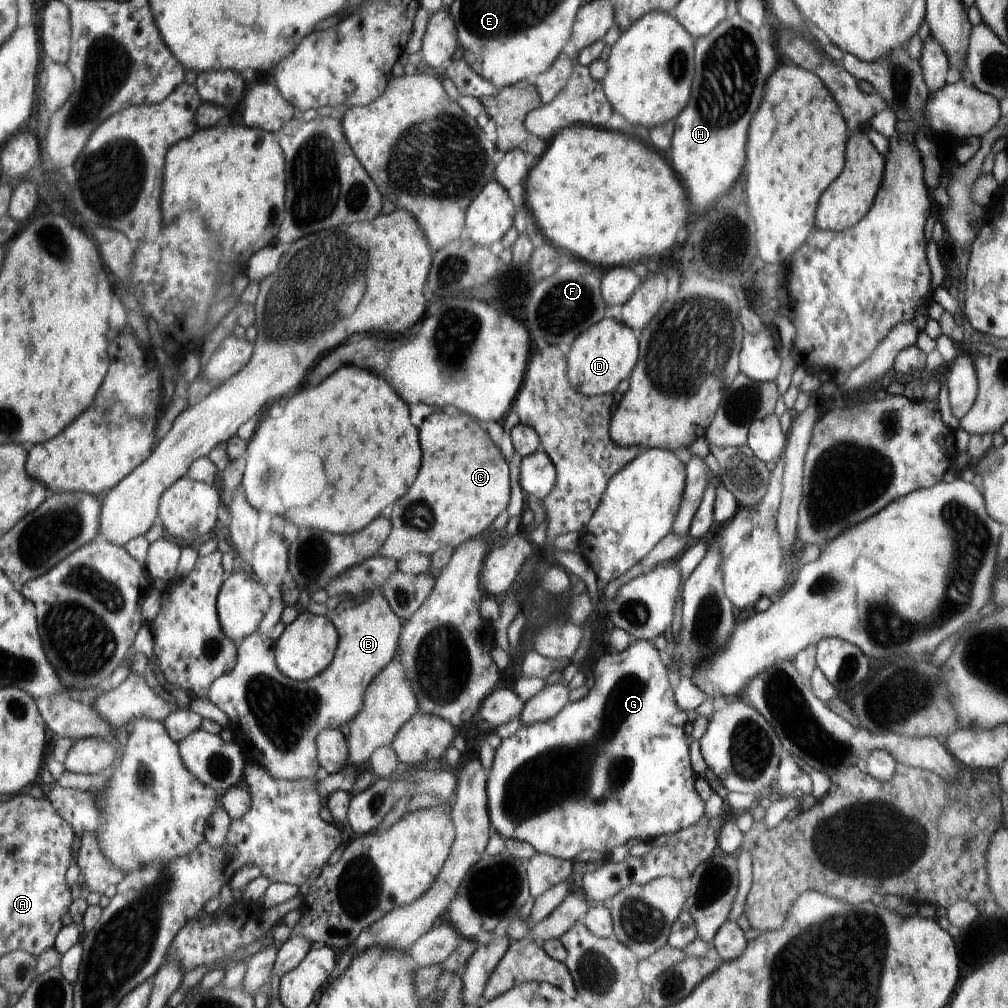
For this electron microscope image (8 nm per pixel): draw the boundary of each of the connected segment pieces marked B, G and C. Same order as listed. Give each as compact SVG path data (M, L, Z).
M381 590L372 591L366 600L344 597L327 616L336 630L342 630L342 646L337 646L338 658L334 666L309 681L297 681L284 676L275 663L275 641L258 632L246 637L238 647L237 668L217 678L209 690L208 699L228 716L228 728L233 740L245 750L247 760L263 767L275 779L285 781L316 782L323 774L317 758L316 740L326 729L340 730L346 722L352 722L363 707L363 696L374 677L397 656L402 633L402 620L390 610Z
M638 639L622 652L604 654L594 668L595 684L587 696L571 702L552 720L533 725L521 725L514 736L501 740L495 750L493 763L487 770L487 809L493 832L498 832L502 838L526 841L538 853L544 853L567 861L576 861L577 854L583 850L593 850L608 857L608 854L626 844L632 838L640 838L651 843L660 835L672 835L680 829L696 824L705 815L705 802L694 788L697 775L692 769L689 757L689 723L684 711L678 708L673 687L670 685L668 664L665 657L658 652L654 641Z
M437 408L420 426L420 446L426 450L426 462L422 462L410 490L396 500L390 514L392 532L382 545L380 556L396 562L408 552L431 557L443 546L455 549L485 533L510 500L506 460L490 436L466 413L448 414Z

